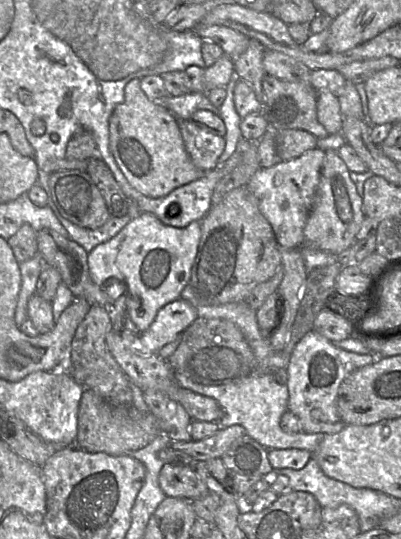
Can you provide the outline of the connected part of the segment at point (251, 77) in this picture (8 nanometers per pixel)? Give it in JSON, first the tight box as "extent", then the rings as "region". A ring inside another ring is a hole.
{"extent":[234,39,266,105],"region":[[[252,39],[246,51],[234,62],[236,74],[251,85],[262,105],[264,98],[262,79],[266,74],[263,66],[265,51],[265,47],[258,40]]]}

